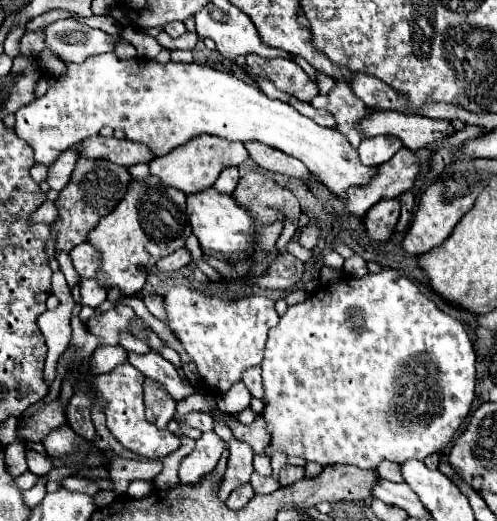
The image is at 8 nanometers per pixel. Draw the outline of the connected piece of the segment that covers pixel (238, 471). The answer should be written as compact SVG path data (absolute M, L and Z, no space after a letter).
M219 421L215 423L213 429L225 443L229 443L229 461L227 461L227 471L223 475L223 485L219 489L219 497L227 499L229 493L233 489L237 489L237 485L249 483L249 477L253 473L253 453L251 447L245 447L243 441L235 441L231 437L231 431L225 429L225 425Z

